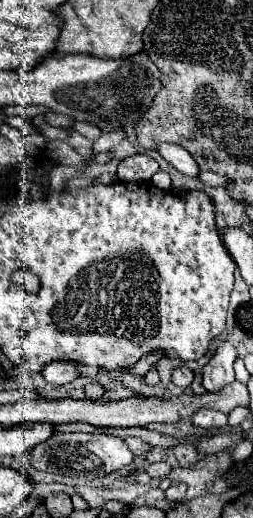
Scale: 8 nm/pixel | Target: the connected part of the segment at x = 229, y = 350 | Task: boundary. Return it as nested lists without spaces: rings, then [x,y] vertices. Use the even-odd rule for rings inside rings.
[[[223,342],[215,356],[211,358],[211,362],[203,368],[203,386],[215,394],[221,388],[225,388],[225,384],[231,384],[235,380],[233,374],[233,362],[235,362],[235,348],[227,342]]]

